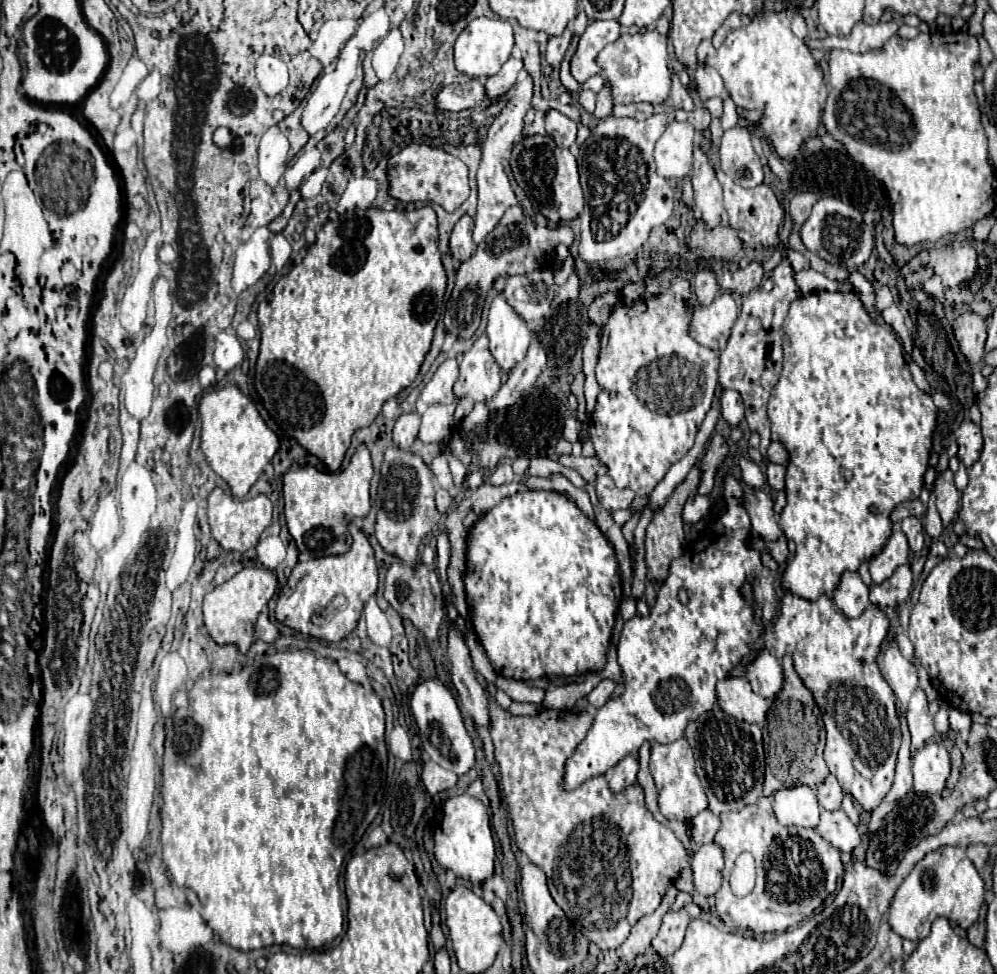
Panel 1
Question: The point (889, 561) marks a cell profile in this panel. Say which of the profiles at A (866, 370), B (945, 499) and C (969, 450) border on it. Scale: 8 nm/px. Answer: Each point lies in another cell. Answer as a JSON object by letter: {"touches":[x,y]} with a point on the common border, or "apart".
{"A":{"touches":[883,546]},"B":"apart","C":"apart"}

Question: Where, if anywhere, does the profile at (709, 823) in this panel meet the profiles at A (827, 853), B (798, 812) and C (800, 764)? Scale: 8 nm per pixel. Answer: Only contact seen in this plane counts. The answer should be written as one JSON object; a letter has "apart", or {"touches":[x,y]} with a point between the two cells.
{"A":{"touches":[718,829]},"B":"apart","C":"apart"}

